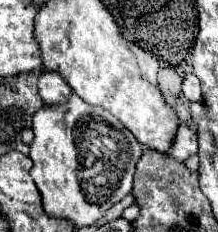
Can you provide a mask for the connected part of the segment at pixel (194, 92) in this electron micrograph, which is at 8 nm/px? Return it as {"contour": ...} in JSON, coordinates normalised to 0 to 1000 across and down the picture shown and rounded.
{"contour":[[[862,319],[835,353],[835,397],[872,440],[908,440],[927,431],[927,397],[917,397],[917,345],[899,336],[899,319]]]}

